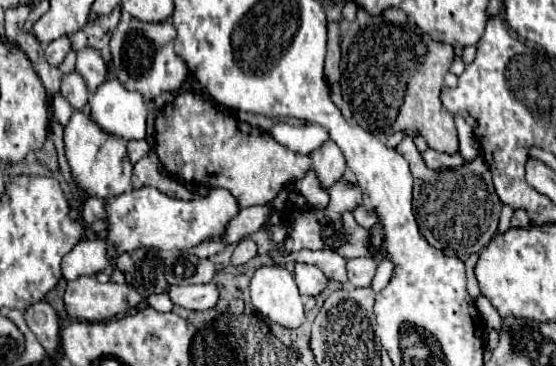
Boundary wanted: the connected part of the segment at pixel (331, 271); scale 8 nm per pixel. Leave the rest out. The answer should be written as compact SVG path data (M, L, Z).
M273 251L273 263L275 265L293 265L293 263L313 263L317 265L327 279L331 281L339 281L339 283L347 283L347 261L335 253L335 251L305 251L305 253L293 253L293 255L283 255L279 251Z

